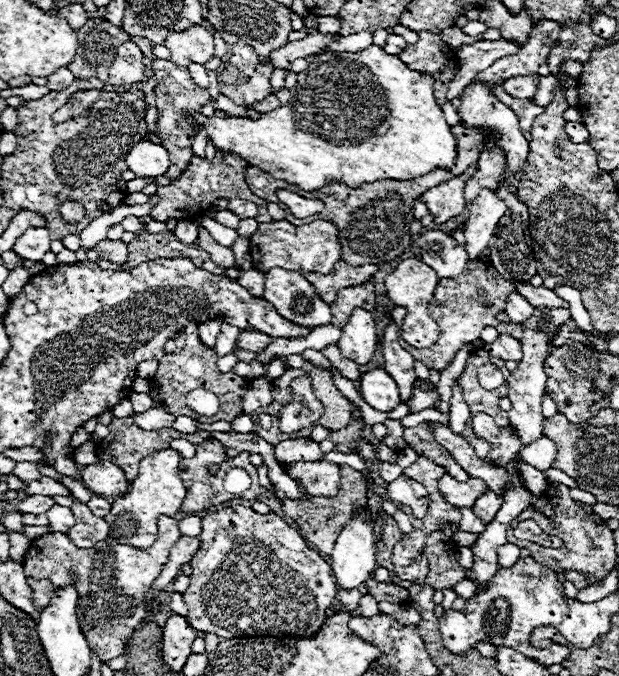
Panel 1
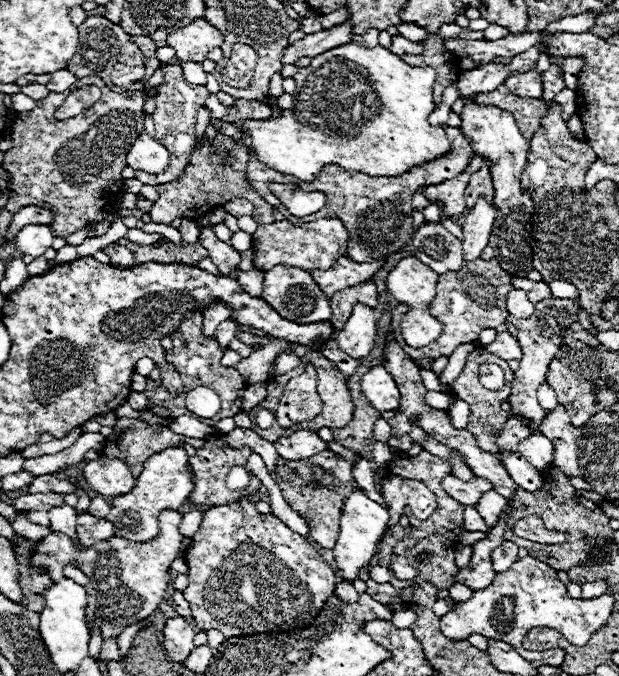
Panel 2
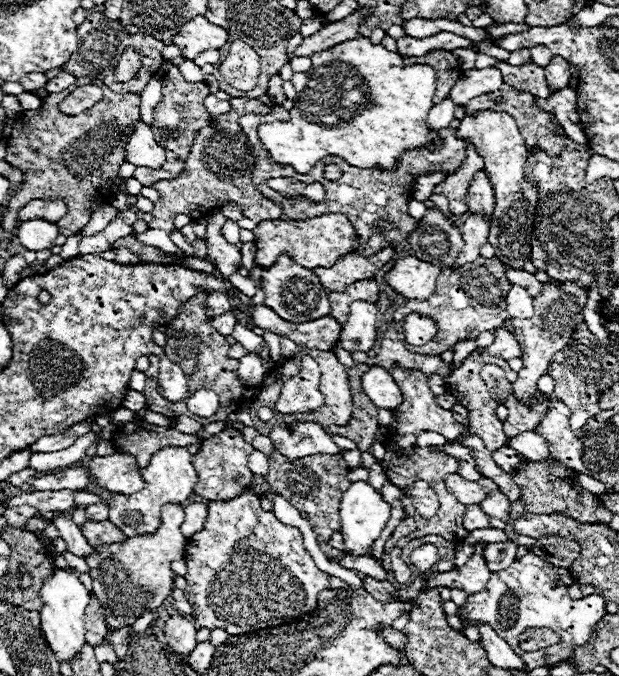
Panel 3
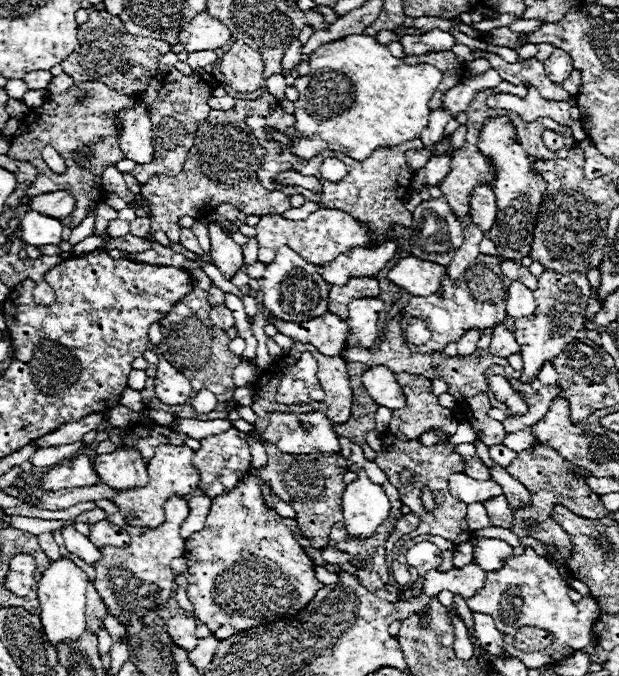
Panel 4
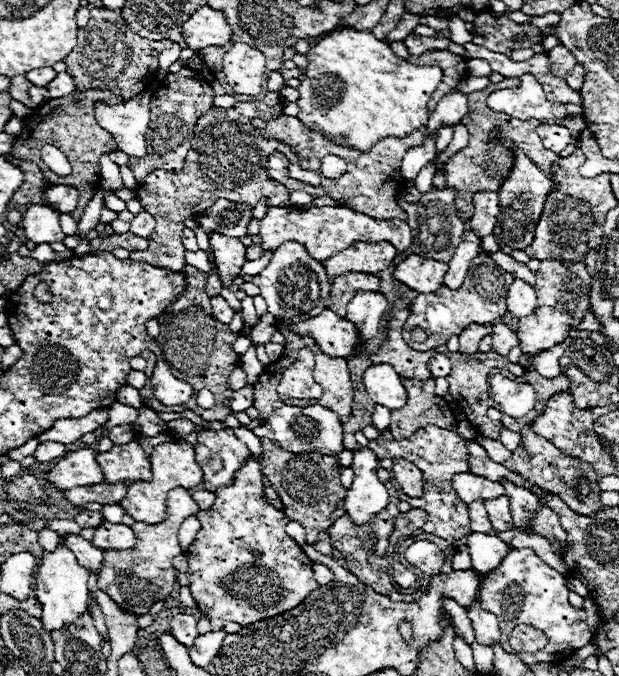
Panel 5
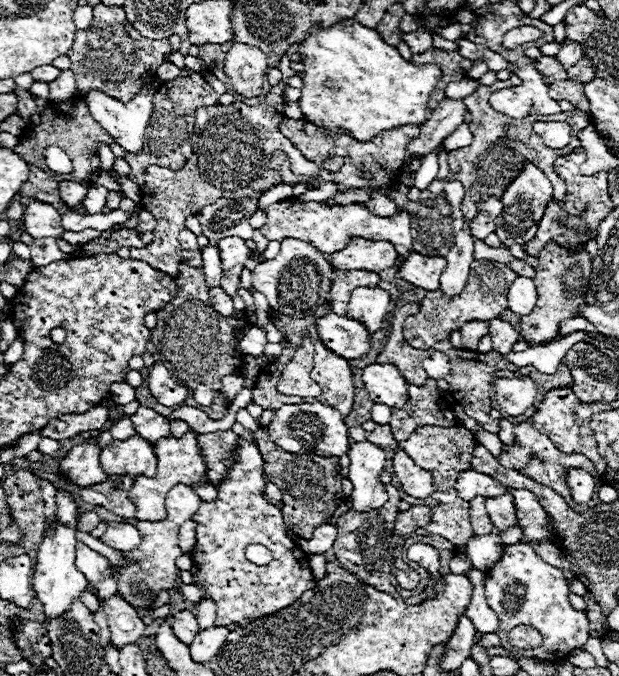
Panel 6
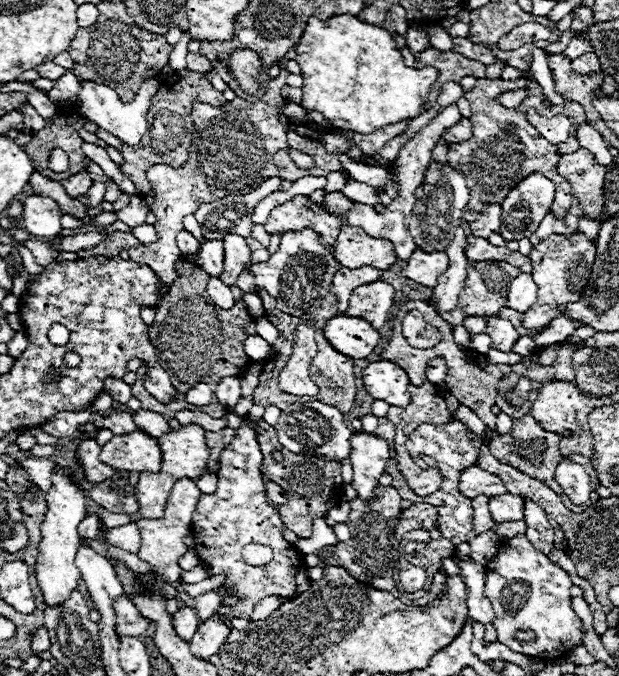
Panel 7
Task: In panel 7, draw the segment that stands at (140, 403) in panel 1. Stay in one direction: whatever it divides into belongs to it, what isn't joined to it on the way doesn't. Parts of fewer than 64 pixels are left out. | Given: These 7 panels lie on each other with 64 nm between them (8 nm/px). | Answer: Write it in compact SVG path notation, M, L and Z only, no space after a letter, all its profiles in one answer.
M106 378L104 380L104 392L114 396L114 400L120 402L120 404L126 404L132 398L130 384L126 384L124 380L116 380L116 378Z

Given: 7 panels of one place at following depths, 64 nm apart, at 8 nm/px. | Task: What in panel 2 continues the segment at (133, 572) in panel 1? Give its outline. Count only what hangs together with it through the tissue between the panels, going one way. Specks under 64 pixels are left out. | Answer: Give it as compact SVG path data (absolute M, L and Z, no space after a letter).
M164 510L158 516L158 536L146 544L136 544L124 538L110 538L90 548L78 548L64 534L50 532L36 544L30 564L44 570L54 582L58 582L64 578L64 566L76 562L78 568L90 578L88 586L84 586L88 594L86 624L88 628L98 626L102 632L102 640L108 640L120 636L132 620L144 620L158 608L168 588L168 566L178 558L182 542L182 534L178 532L180 522L182 516L178 512Z

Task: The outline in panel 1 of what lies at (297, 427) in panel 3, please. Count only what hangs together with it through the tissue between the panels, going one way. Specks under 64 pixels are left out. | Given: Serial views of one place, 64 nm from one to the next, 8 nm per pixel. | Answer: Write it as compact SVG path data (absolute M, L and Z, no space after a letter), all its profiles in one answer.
M298 438L298 440L280 442L274 448L274 458L278 460L280 466L284 466L284 464L294 464L294 462L322 460L324 454L322 454L318 442L312 442L308 438Z

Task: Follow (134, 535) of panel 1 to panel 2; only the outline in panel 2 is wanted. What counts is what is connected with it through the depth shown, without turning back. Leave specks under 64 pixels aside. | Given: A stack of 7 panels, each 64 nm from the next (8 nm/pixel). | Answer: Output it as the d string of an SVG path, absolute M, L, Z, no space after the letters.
M166 448L158 454L152 454L138 476L138 484L134 486L134 492L128 492L126 496L116 496L110 504L110 514L106 520L114 524L116 536L134 540L134 542L146 542L158 536L158 514L162 510L178 510L192 492L192 476L188 468L188 456L182 448Z

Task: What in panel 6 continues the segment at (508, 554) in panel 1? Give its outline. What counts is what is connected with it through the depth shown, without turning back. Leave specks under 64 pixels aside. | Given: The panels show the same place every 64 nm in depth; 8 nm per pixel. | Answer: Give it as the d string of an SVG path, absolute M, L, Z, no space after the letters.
M484 534L484 536L474 536L468 540L466 544L466 552L468 552L468 558L472 562L472 566L480 568L482 572L490 570L500 558L502 558L502 552L504 552L504 542L498 534Z

